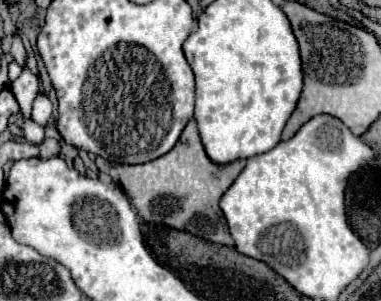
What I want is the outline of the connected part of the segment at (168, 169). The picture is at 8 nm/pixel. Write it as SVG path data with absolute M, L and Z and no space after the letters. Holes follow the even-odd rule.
M193 118L187 122L185 130L181 132L181 138L177 140L175 148L163 154L159 160L151 160L147 164L137 164L137 166L129 166L129 164L111 166L103 158L97 158L95 164L101 172L107 172L113 178L113 182L117 182L125 190L129 202L139 210L143 220L161 222L171 228L195 234L209 242L233 246L233 238L229 234L225 216L219 208L219 198L233 184L237 174L243 170L245 160L241 158L241 160L233 160L231 164L215 164L207 156L201 144ZM189 202L195 202L193 208L197 210L183 210L183 206Z

